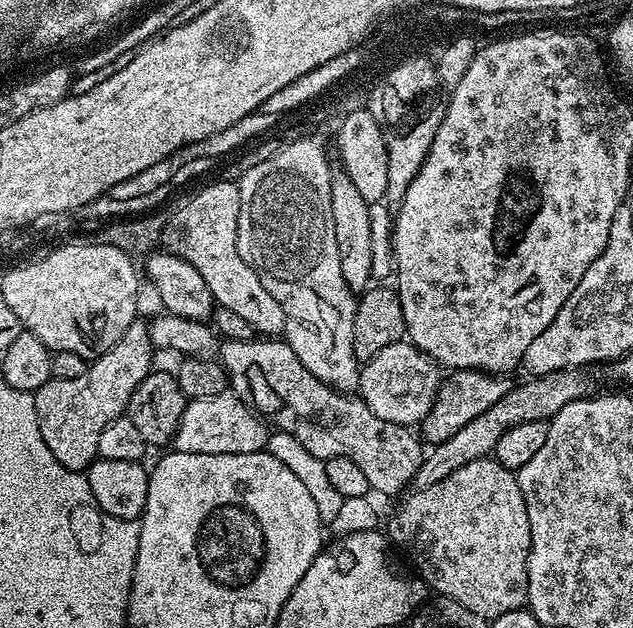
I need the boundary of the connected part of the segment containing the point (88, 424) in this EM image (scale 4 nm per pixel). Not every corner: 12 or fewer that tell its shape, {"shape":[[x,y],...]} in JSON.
{"shape":[[150,323],[128,325],[80,377],[33,392],[60,465],[85,472],[104,425],[155,366]]}

